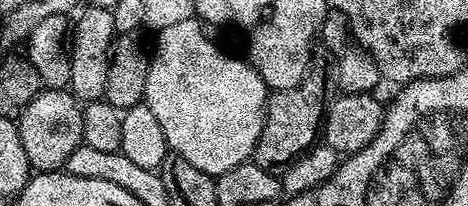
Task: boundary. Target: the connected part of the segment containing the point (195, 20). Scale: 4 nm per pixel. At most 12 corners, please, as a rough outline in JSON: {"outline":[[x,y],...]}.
{"outline":[[198,17],[159,34],[145,105],[218,176],[254,155],[269,91]]}

